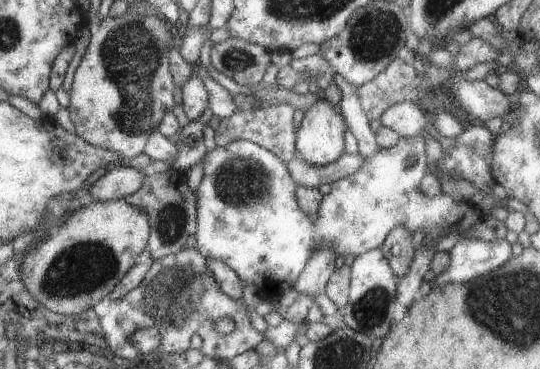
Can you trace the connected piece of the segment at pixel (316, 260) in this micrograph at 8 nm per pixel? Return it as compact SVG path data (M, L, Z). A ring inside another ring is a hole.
M330 247L316 251L316 255L312 257L300 275L295 289L300 294L312 295L312 297L325 293L328 282L336 271L337 261L338 255Z

